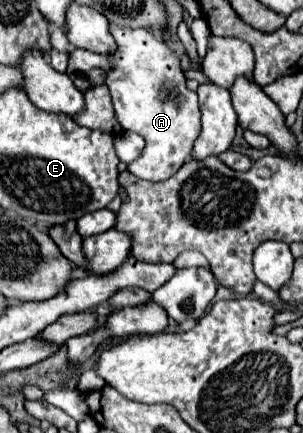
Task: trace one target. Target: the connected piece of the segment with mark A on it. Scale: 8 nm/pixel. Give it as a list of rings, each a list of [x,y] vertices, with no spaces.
[[[111,24],[117,40],[117,54],[111,58],[113,70],[105,84],[111,90],[115,116],[125,130],[133,130],[145,138],[143,154],[129,164],[129,172],[143,180],[159,182],[171,178],[191,156],[193,144],[201,134],[201,112],[197,92],[185,86],[179,58],[165,40],[143,28],[121,28]]]

